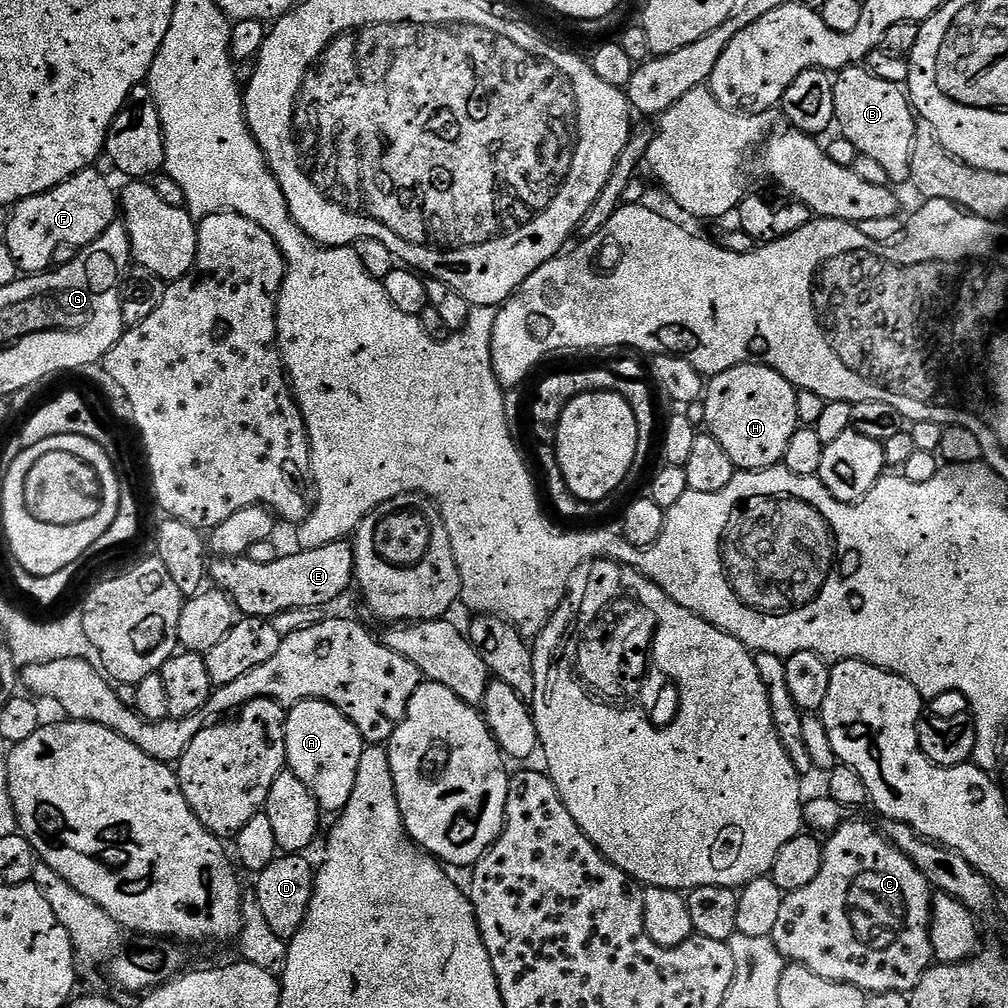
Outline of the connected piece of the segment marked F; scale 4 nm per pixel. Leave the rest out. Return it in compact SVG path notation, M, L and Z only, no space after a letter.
M97 170L80 172L66 182L37 196L19 200L11 209L2 238L8 243L14 262L24 274L39 274L53 267L51 258L61 245L83 250L94 243L118 218L118 196L108 180Z

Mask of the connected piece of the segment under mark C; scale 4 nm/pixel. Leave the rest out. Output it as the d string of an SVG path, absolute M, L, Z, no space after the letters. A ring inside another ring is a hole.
M845 822L823 841L824 857L818 878L803 890L787 893L771 939L785 961L814 970L818 978L858 986L866 994L910 994L933 967L930 922L934 889L908 856L893 848L868 824Z

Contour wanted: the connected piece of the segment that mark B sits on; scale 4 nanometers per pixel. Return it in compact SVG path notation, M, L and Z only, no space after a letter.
M867 67L842 68L835 73L834 110L835 127L843 139L854 142L857 153L874 158L886 170L889 181L907 181L911 177L910 154L916 141L918 117L907 91L894 82L886 82L868 72Z

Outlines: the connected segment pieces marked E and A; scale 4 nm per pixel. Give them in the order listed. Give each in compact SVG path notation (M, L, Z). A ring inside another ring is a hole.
M335 540L318 550L296 550L293 556L281 554L274 562L250 562L247 555L213 559L210 564L210 580L219 591L227 592L236 604L237 613L244 616L271 618L283 612L294 612L299 608L323 610L332 604L348 587L354 584L354 548L348 540Z
M303 700L287 709L284 722L287 771L302 778L302 786L318 802L321 813L344 811L350 794L354 794L354 778L358 778L358 761L365 750L358 726L325 700Z

